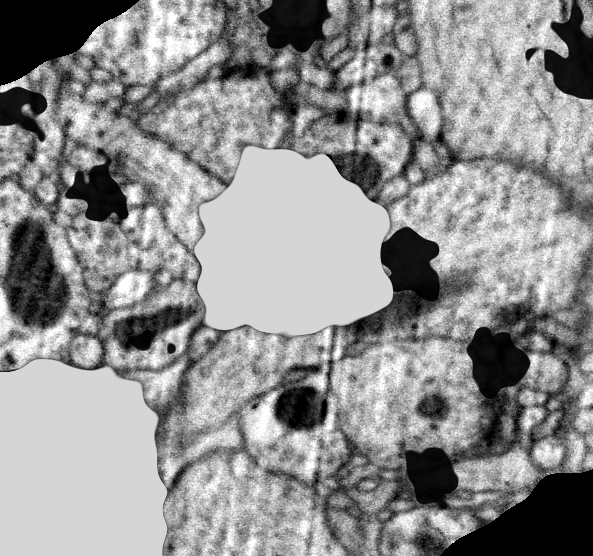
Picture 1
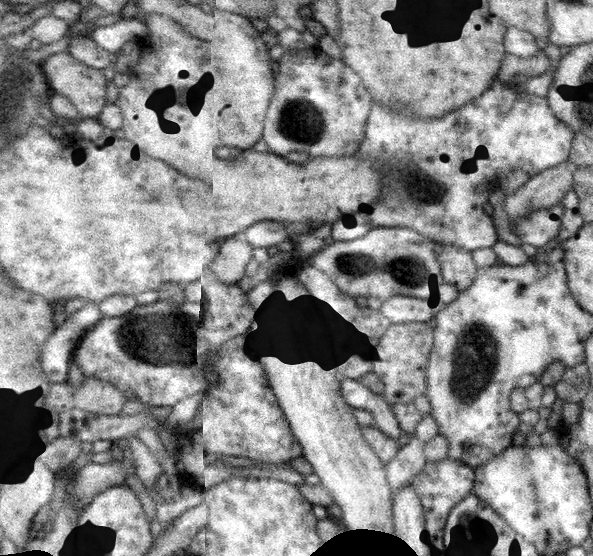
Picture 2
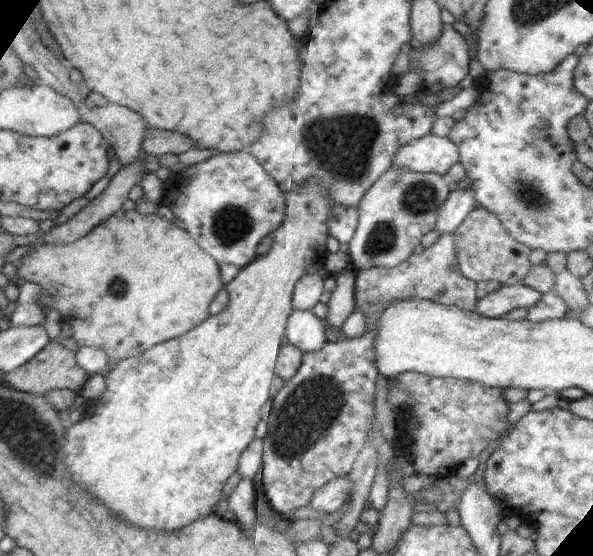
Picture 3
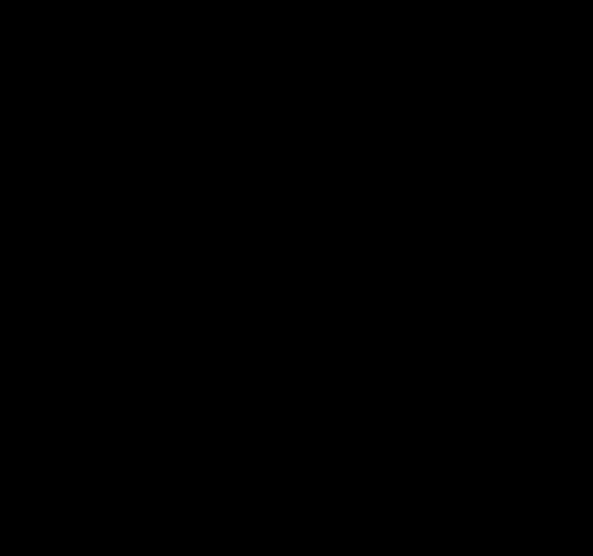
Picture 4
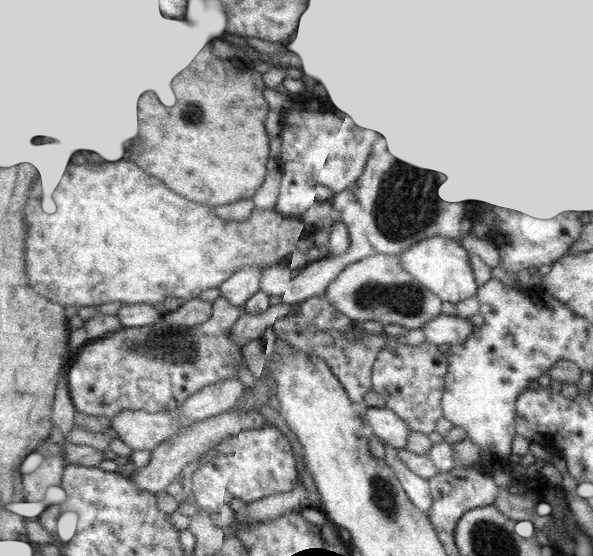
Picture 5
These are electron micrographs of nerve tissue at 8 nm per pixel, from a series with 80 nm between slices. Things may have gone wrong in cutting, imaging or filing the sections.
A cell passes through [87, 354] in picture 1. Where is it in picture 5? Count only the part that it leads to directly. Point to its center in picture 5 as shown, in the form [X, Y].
[440, 265]

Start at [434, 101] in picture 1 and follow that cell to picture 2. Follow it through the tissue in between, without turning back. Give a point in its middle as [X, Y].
[56, 357]

